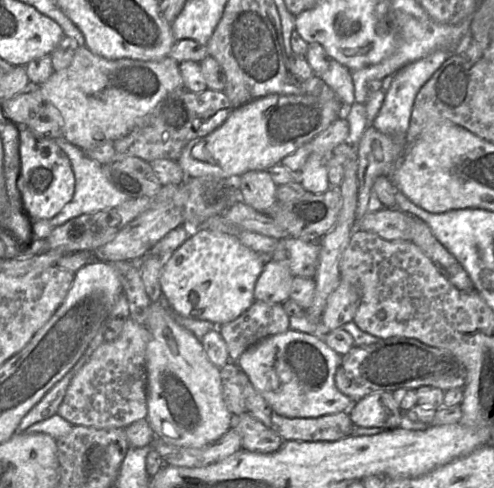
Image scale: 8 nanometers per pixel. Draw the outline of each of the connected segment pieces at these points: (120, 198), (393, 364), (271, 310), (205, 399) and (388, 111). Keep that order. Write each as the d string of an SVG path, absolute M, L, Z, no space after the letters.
M63 137L54 139L54 140L57 143L57 145L65 152L65 154L68 156L68 158L71 162L71 166L72 166L72 169L75 174L75 191L74 191L74 196L72 198L72 200L62 209L62 211L58 215L56 215L52 219L50 219L50 224L52 225L52 227L55 228L60 225L63 225L67 221L69 221L73 218L76 218L80 215L95 213L95 212L105 210L108 208L113 208L113 207L119 206L120 204L124 203L128 199L135 199L135 198L129 198L126 194L124 194L123 192L118 190L110 182L110 180L107 178L107 176L105 174L103 164L88 157L82 149L71 144Z
M391 337L366 346L354 346L342 356L342 363L335 374L337 388L355 403L365 396L376 392L393 392L397 389L417 389L423 386L439 388L444 392L453 388L464 389L467 382L467 371L462 362L444 349L428 346L417 339Z
M255 300L252 306L235 320L220 327L231 361L239 357L261 340L286 332L290 317L280 303Z
M165 298L151 302L145 324L150 333L146 349L147 372L147 420L156 438L180 447L200 448L221 438L233 427L233 415L224 400L220 369L207 357L202 341L179 325L172 316L172 309Z
M436 50L431 54L413 62L393 75L393 81L386 92L382 107L376 118L371 122L375 129L388 134L405 134L410 123L413 104L419 90L432 77L432 75L441 67L441 65L450 57L451 52L446 50Z

